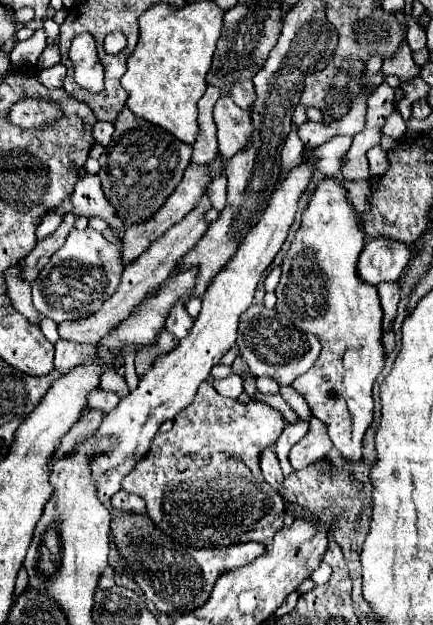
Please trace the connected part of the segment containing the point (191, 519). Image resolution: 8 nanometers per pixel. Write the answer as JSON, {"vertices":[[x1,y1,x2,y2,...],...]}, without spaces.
{"vertices":[[204,381,194,401,174,417,174,427,168,433,158,433,152,441,150,455,122,479,122,489,142,497,150,519,170,537,186,545,226,547,244,541,268,545,270,537,284,523,284,499,266,485,260,473,260,455,278,441,284,427,286,419,274,407,260,401,240,403,222,397,210,381]]}

